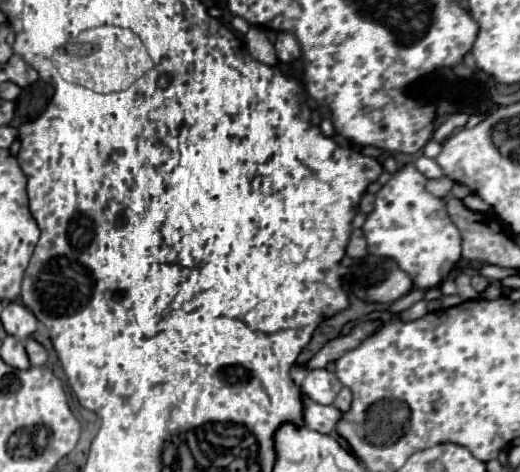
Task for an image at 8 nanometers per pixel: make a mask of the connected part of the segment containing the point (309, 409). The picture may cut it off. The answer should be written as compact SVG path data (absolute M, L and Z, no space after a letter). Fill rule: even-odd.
M302 395L302 407L304 407L304 415L302 421L308 429L314 429L318 433L330 433L336 427L336 421L340 419L342 411L338 411L332 405L320 405L316 401L312 401L308 395Z

